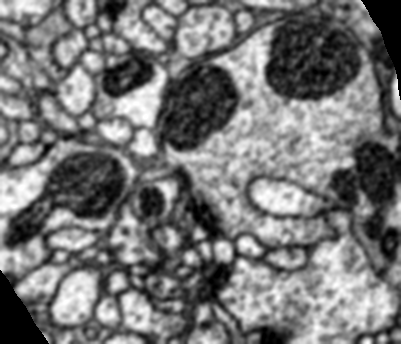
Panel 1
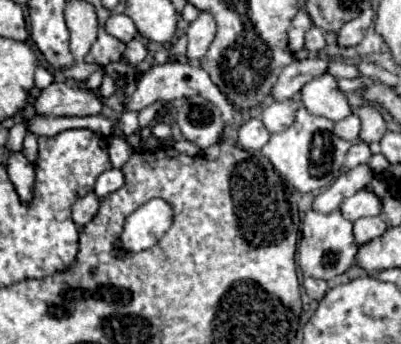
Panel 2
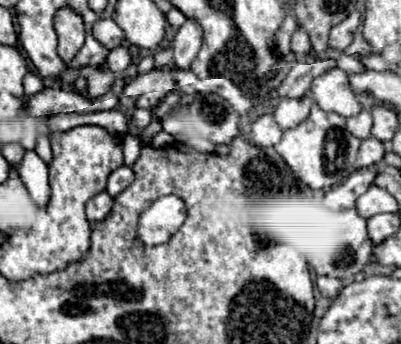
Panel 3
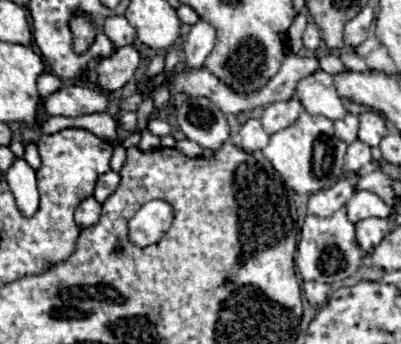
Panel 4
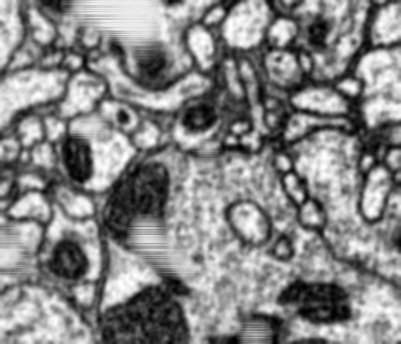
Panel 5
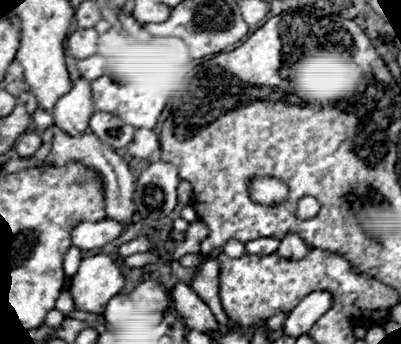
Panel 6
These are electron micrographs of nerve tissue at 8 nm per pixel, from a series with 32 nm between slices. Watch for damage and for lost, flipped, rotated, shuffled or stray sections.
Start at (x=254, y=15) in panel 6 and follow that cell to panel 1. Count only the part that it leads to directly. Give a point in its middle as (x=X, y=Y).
(x=244, y=19)

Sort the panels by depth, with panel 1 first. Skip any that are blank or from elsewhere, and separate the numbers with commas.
1, 2, 3, 4, 5, 6

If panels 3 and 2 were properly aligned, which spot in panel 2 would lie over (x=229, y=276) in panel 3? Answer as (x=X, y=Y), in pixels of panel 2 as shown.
(x=216, y=280)

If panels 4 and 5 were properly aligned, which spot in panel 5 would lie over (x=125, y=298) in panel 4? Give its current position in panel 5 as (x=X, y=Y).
(x=275, y=298)

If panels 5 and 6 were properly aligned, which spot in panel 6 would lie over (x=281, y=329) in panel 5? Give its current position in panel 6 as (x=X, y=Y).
(x=377, y=167)

